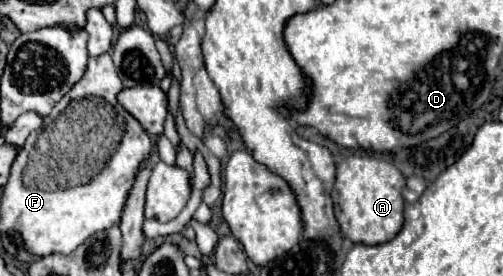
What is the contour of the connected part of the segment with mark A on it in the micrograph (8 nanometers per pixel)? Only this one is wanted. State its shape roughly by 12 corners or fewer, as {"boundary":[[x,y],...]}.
{"boundary":[[373,156],[337,164],[333,204],[355,244],[403,226],[403,174]]}

